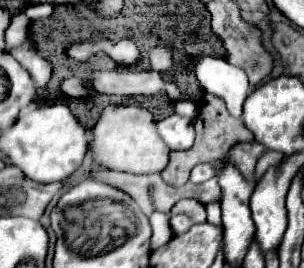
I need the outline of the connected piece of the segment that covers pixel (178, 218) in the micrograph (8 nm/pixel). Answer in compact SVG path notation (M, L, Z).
M182 199L170 211L170 225L176 235L188 231L188 227L206 221L206 205L198 199Z

